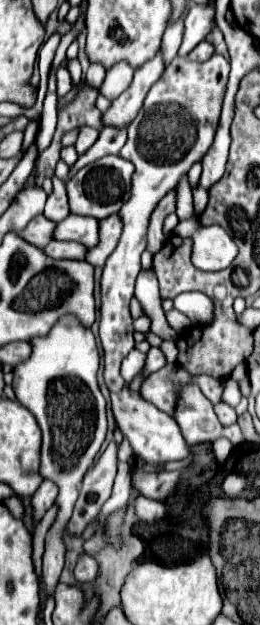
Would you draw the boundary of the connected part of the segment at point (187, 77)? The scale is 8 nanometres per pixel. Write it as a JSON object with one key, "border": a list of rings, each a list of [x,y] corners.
{"border":[[[213,54],[207,62],[191,62],[189,58],[177,56],[165,68],[165,74],[151,86],[143,108],[127,128],[127,142],[119,154],[135,164],[131,200],[119,210],[119,216],[123,218],[123,234],[113,254],[107,258],[101,276],[99,338],[105,350],[105,380],[113,380],[113,392],[127,386],[121,378],[121,360],[135,348],[129,300],[133,298],[135,278],[141,272],[149,214],[153,214],[157,202],[189,172],[189,166],[203,160],[211,148],[219,126],[227,78],[229,62],[221,54]]]}

